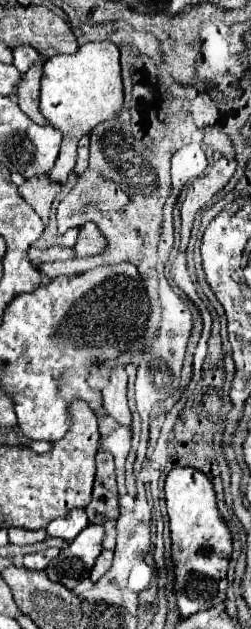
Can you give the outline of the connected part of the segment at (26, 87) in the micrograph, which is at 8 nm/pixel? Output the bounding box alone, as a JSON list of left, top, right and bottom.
[16,63,46,125]

